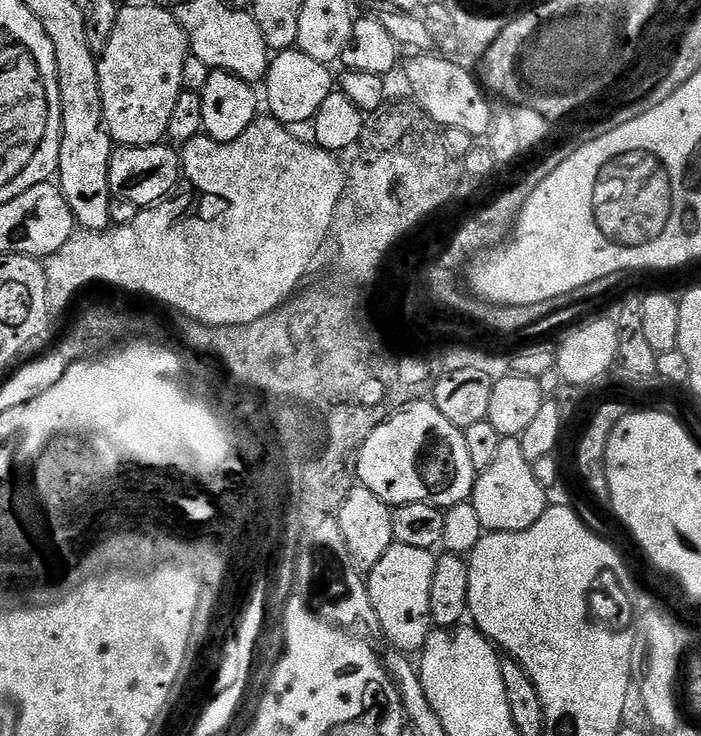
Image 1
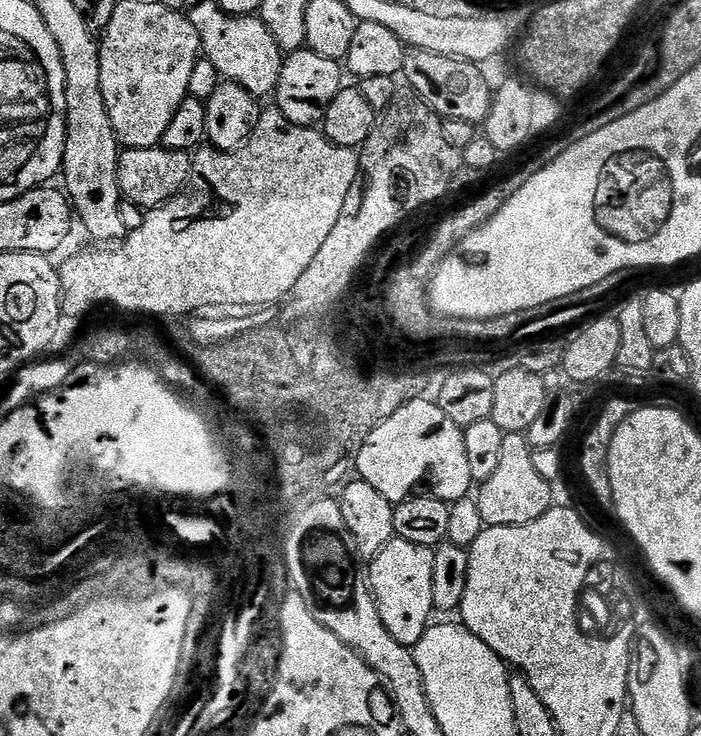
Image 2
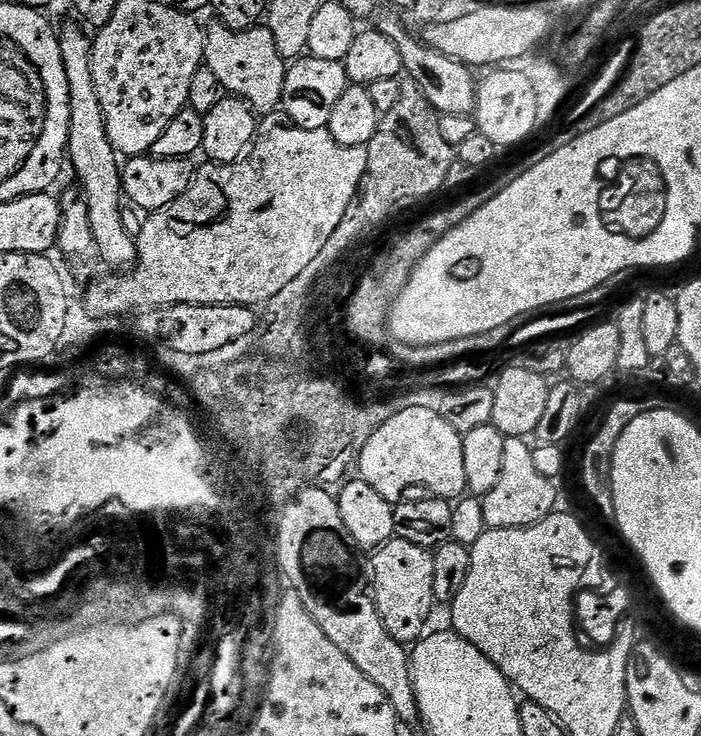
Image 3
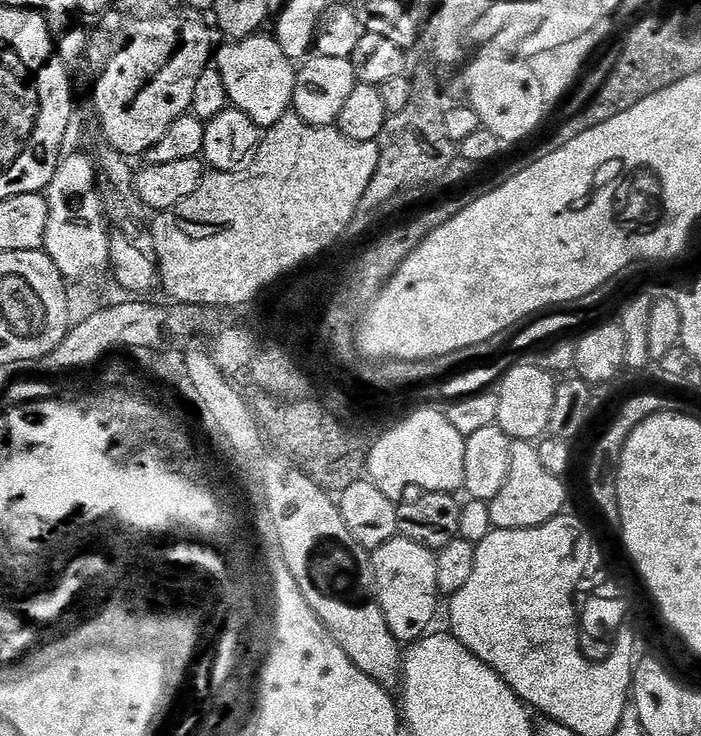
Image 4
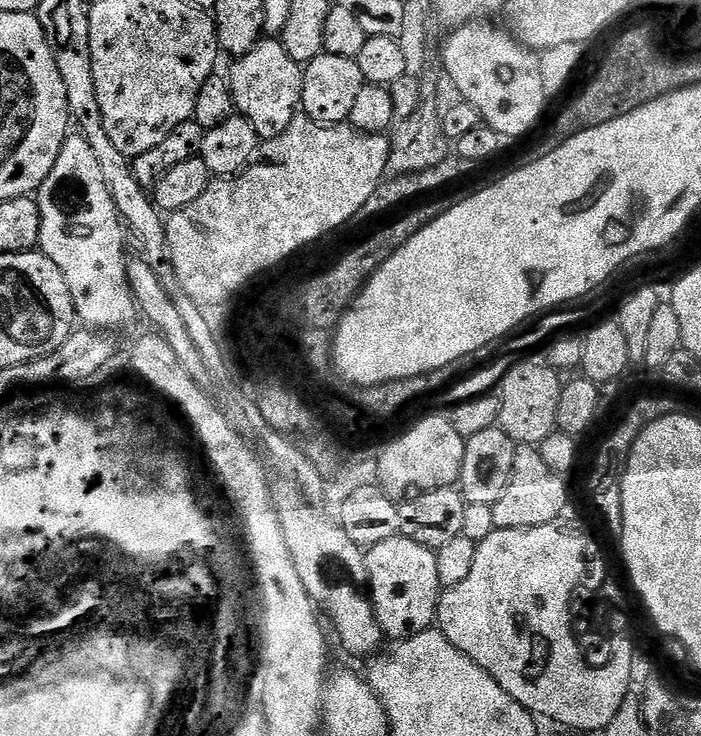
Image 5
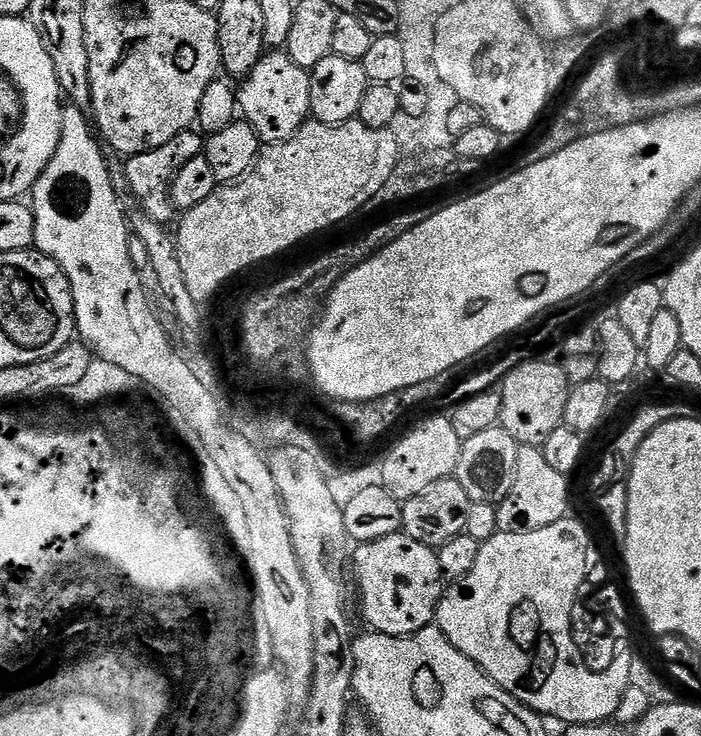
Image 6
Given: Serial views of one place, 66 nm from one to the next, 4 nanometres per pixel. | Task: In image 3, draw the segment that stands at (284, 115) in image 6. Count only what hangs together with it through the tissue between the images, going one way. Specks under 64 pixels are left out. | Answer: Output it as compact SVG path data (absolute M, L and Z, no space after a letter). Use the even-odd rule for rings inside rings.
M219 22L207 25L204 64L210 70L214 70L225 93L245 100L253 112L267 114L281 107L288 68L286 61L278 54L278 46L274 46L274 37L270 35L270 30L266 26L235 32Z

